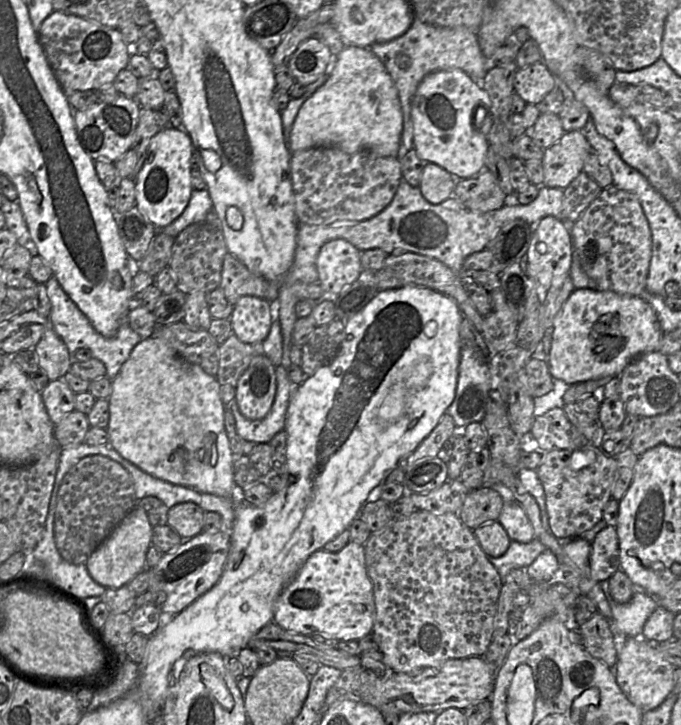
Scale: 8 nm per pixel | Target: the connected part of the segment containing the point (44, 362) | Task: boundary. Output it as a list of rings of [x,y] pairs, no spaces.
[[[50,325],[33,350],[38,366],[46,373],[49,381],[62,379],[69,371],[72,355]]]

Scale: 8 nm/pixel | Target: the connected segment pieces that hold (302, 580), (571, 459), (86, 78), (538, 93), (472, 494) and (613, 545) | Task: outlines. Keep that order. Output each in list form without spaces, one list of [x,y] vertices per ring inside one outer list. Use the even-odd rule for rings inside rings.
[[[349,541],[338,552],[317,549],[307,557],[278,595],[273,621],[293,633],[359,641],[372,633],[375,611],[373,583],[366,569],[364,545]]]
[[[590,444],[579,450],[543,453],[535,471],[544,488],[551,533],[557,539],[582,537],[603,520],[604,508],[612,499],[616,470],[616,457],[607,456],[601,448]]]
[[[57,10],[43,21],[37,33],[65,93],[112,85],[119,72],[128,68],[133,53],[132,46],[124,42],[119,29]]]
[[[543,61],[516,71],[514,91],[526,103],[538,104],[555,87],[557,87],[557,79]]]
[[[491,487],[470,491],[458,513],[471,530],[497,521],[503,509],[503,498]]]
[[[607,526],[591,542],[589,567],[591,579],[599,583],[608,581],[616,571],[621,570],[616,527]]]

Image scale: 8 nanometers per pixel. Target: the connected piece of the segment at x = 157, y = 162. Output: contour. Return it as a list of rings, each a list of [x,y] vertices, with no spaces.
[[[163,128],[152,138],[144,164],[135,177],[135,205],[159,230],[177,219],[189,203],[194,189],[191,184],[192,152],[192,139],[183,128]]]

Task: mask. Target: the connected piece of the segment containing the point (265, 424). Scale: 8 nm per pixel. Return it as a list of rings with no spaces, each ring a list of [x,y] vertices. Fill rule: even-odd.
[[[281,365],[276,368],[276,396],[269,413],[261,420],[249,420],[239,410],[237,401],[231,400],[226,405],[235,418],[238,437],[255,444],[269,443],[273,437],[285,429],[286,414],[293,384],[290,382],[287,370]]]

